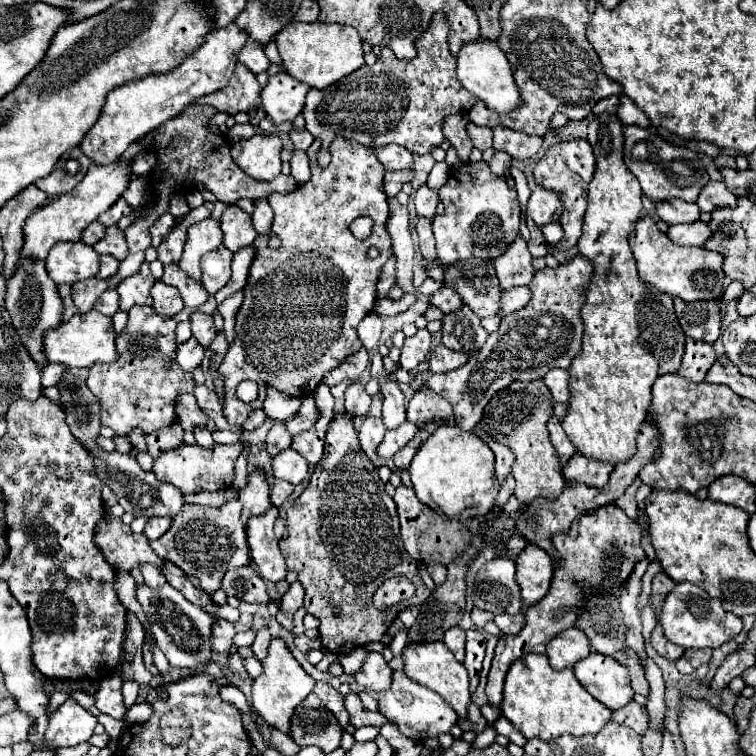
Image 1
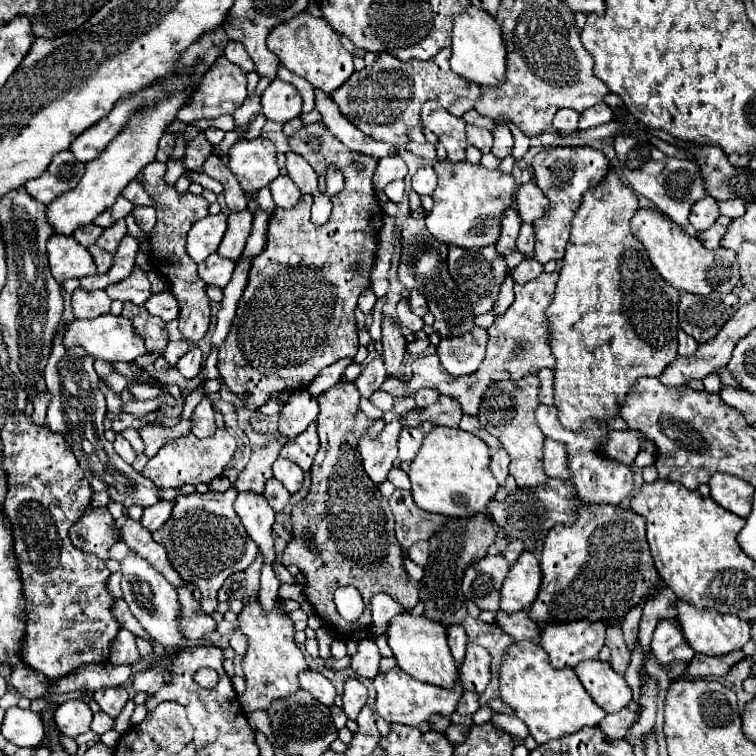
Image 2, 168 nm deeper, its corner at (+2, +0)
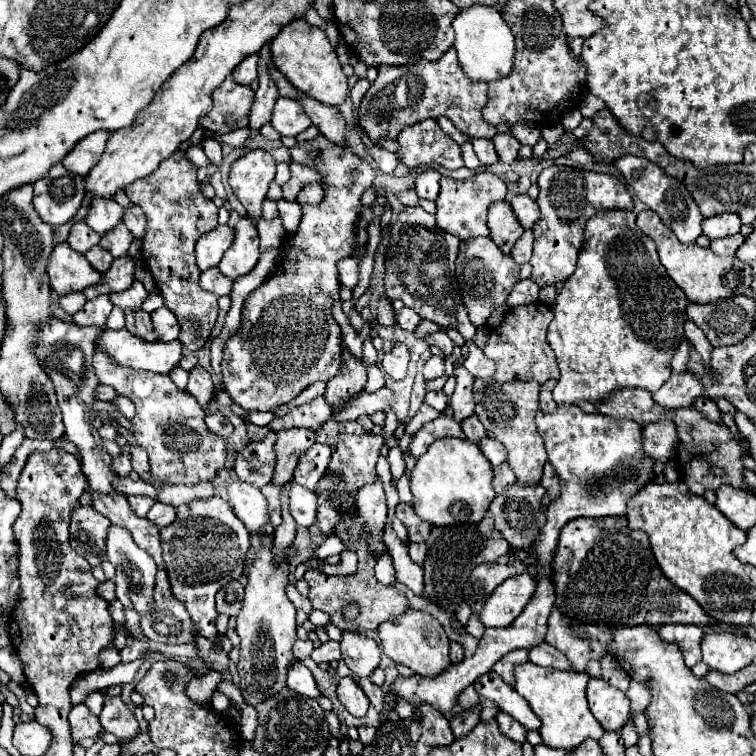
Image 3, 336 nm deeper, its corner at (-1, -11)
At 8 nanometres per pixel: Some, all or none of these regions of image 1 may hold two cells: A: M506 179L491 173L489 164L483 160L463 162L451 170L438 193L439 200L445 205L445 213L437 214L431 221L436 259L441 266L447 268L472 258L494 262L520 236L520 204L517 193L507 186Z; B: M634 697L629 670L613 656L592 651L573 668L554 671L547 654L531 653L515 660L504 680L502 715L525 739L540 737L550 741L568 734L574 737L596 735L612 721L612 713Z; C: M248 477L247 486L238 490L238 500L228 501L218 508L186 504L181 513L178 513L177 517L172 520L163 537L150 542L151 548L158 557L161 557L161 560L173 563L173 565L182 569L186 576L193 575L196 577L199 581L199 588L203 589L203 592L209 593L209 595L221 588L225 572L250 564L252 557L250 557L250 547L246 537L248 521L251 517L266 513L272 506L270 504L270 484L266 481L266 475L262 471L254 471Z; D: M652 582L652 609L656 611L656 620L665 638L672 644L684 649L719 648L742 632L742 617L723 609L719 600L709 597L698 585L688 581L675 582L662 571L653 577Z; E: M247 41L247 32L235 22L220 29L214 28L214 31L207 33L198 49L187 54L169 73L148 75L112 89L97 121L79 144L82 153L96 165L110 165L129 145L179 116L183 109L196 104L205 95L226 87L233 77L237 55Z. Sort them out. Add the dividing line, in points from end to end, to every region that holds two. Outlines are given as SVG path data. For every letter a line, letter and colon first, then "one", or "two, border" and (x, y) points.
A: one
B: two, border (572, 668), (578, 682), (591, 695), (613, 710)
C: two, border (239, 500), (241, 504), (239, 520), (245, 528)
D: two, border (676, 582), (664, 597), (657, 612)
E: one

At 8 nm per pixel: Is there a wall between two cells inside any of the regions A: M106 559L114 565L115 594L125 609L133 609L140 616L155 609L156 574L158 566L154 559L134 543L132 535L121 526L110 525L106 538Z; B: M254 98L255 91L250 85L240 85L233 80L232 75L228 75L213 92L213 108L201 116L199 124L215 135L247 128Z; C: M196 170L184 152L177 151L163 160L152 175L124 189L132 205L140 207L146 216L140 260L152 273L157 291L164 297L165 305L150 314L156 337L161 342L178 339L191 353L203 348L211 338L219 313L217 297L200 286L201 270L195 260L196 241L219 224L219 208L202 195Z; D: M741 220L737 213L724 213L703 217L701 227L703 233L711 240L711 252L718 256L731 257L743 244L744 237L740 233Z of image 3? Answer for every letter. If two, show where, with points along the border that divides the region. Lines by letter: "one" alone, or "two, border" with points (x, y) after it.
A: one
B: one
C: two, border (166, 305), (177, 319), (179, 327), (178, 338)
D: two, border (739, 233), (725, 236), (711, 240)

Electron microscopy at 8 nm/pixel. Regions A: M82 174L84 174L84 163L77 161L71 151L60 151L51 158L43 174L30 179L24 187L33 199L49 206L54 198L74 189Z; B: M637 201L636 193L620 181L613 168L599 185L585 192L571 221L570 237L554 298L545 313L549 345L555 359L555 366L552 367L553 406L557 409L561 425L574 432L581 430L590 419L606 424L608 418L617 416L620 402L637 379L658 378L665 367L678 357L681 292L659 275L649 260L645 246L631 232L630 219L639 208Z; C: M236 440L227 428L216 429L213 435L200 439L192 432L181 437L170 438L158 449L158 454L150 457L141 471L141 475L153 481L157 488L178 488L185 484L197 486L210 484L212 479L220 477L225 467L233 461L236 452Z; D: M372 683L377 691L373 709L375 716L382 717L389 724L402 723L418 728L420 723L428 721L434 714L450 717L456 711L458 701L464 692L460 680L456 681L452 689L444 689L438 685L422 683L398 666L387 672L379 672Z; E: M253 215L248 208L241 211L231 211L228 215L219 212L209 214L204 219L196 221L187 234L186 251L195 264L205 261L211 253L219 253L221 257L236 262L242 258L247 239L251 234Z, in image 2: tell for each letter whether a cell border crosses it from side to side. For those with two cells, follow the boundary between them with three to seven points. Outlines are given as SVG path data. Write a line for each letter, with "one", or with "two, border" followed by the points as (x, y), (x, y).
A: one
B: one
C: one
D: one
E: two, border (228, 215), (226, 228), (216, 251)

